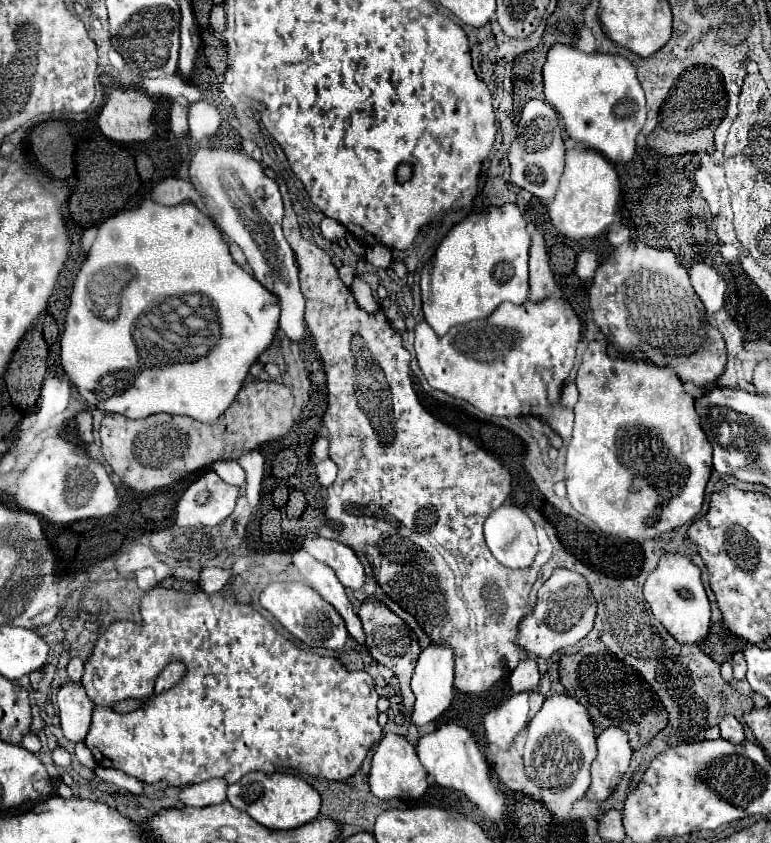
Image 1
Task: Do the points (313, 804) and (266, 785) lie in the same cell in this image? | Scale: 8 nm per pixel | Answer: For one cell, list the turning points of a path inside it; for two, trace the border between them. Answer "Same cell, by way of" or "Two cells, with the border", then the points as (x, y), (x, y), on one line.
Same cell, by way of (311, 804), (276, 788)

